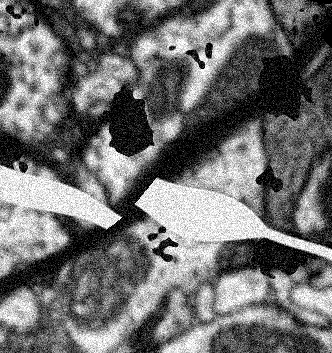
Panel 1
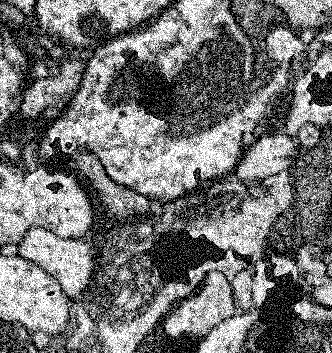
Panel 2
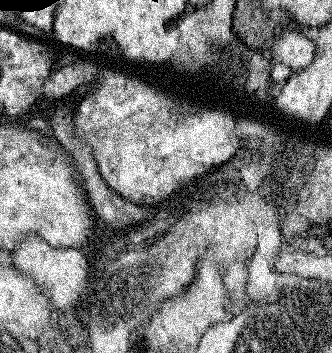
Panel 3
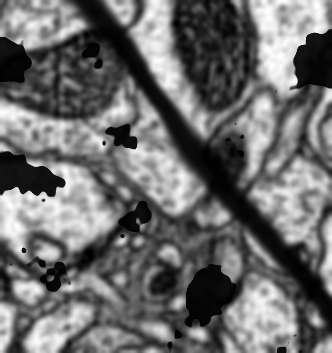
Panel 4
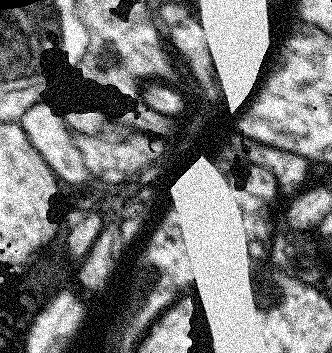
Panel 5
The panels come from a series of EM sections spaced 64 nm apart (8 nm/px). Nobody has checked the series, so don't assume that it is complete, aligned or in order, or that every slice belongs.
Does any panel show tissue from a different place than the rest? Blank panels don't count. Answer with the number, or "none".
4

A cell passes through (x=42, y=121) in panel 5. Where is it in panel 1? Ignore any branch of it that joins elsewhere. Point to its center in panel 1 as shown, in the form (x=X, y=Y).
(x=238, y=288)

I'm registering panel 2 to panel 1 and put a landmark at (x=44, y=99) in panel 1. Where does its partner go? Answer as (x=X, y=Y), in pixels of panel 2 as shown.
(x=0, y=100)

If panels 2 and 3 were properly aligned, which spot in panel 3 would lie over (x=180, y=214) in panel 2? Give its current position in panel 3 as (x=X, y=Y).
(x=174, y=208)

